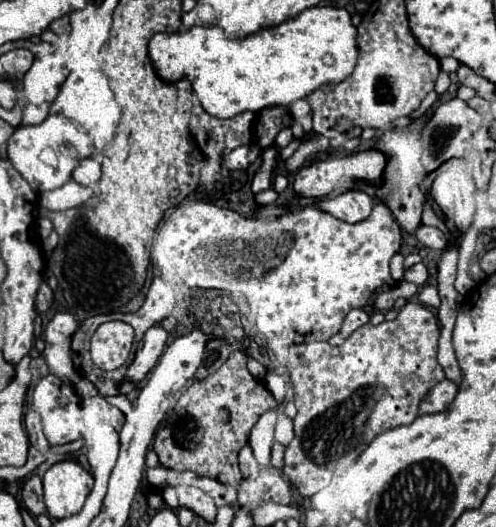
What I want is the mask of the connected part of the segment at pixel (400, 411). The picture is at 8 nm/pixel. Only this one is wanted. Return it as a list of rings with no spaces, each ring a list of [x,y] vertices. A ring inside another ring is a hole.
[[[408,301],[394,321],[362,325],[338,347],[332,347],[328,341],[292,347],[288,367],[298,415],[294,417],[294,439],[284,453],[282,473],[294,483],[302,497],[312,497],[330,483],[336,471],[348,469],[376,435],[400,425],[410,425],[418,417],[418,403],[422,397],[436,383],[444,381],[444,369],[436,359],[438,337],[438,317],[422,303]]]

